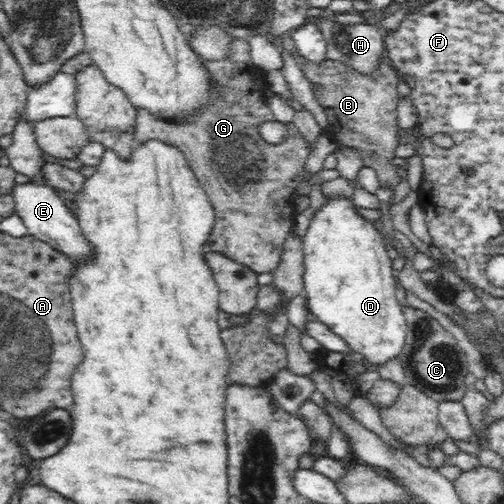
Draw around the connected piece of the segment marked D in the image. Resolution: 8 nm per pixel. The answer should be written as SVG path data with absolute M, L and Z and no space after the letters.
M325 196L328 200L323 204L319 210L316 211L315 217L311 220L310 227L306 230L303 237L303 292L306 302L306 307L313 315L316 321L325 324L334 334L337 334L346 344L350 347L351 352L358 352L364 356L363 361L371 368L384 366L388 360L394 360L396 356L402 352L404 348L404 339L406 338L406 319L402 314L402 308L396 298L396 283L394 282L394 275L392 272L393 261L386 253L386 239L376 230L374 224L370 220L364 219L360 213L356 213L356 206L353 205L352 199L346 197L329 197Z

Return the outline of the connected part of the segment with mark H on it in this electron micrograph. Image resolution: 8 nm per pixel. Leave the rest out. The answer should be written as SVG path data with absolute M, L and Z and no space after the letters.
M328 13L314 19L314 23L320 27L324 40L326 41L326 58L342 62L354 67L356 72L368 75L377 71L380 63L384 63L386 59L382 59L385 48L385 31L378 28L378 25L370 25L368 23L359 23L354 25L343 25L336 23L334 17L338 13Z

